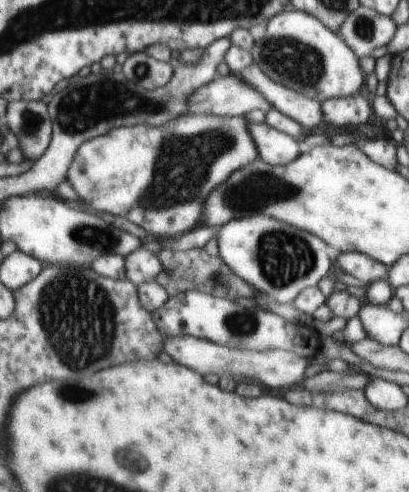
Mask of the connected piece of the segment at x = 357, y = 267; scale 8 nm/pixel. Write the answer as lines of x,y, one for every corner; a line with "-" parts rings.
359,252
335,254
335,263
343,273
360,279
366,285
379,279
385,280
388,275
388,268
385,265

